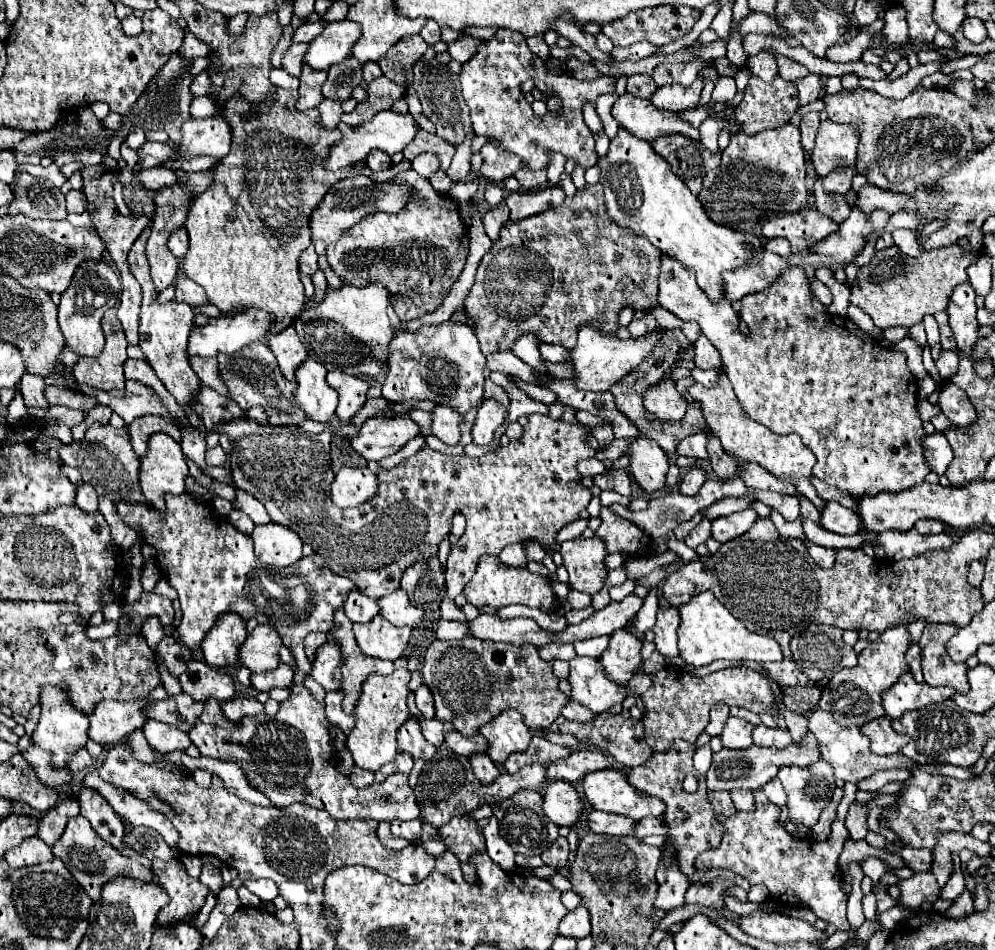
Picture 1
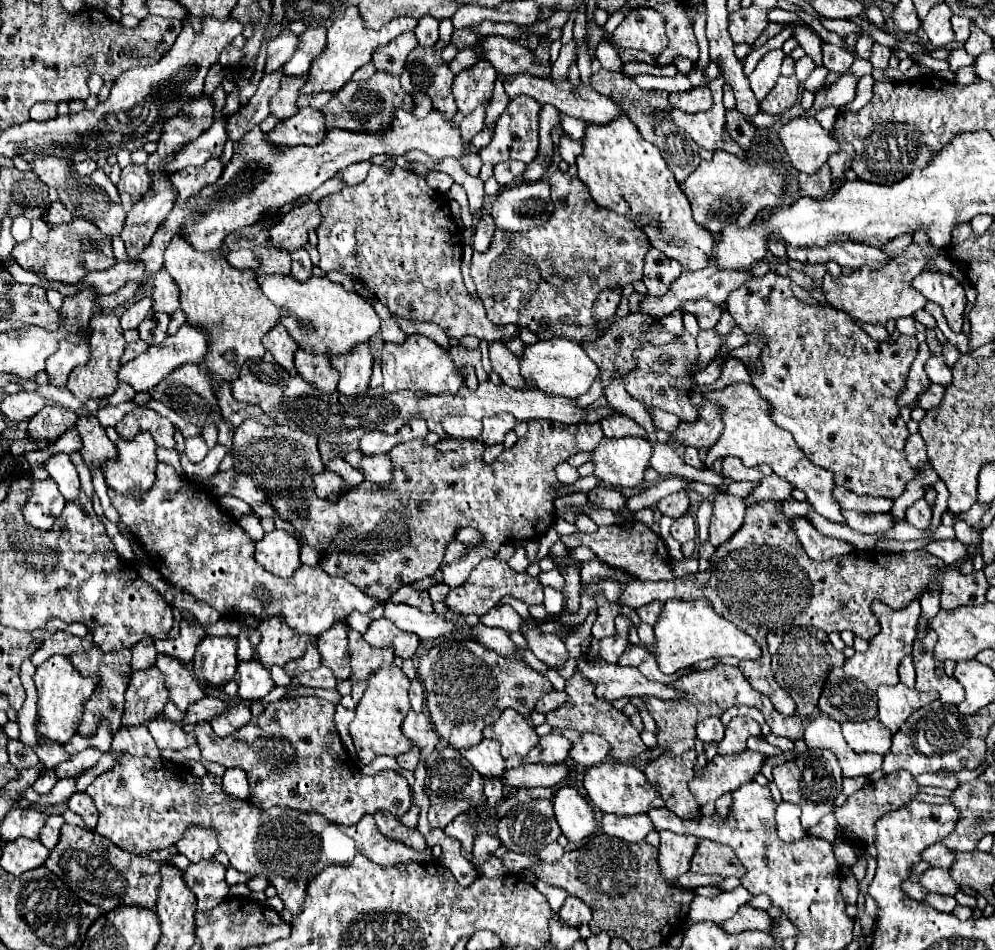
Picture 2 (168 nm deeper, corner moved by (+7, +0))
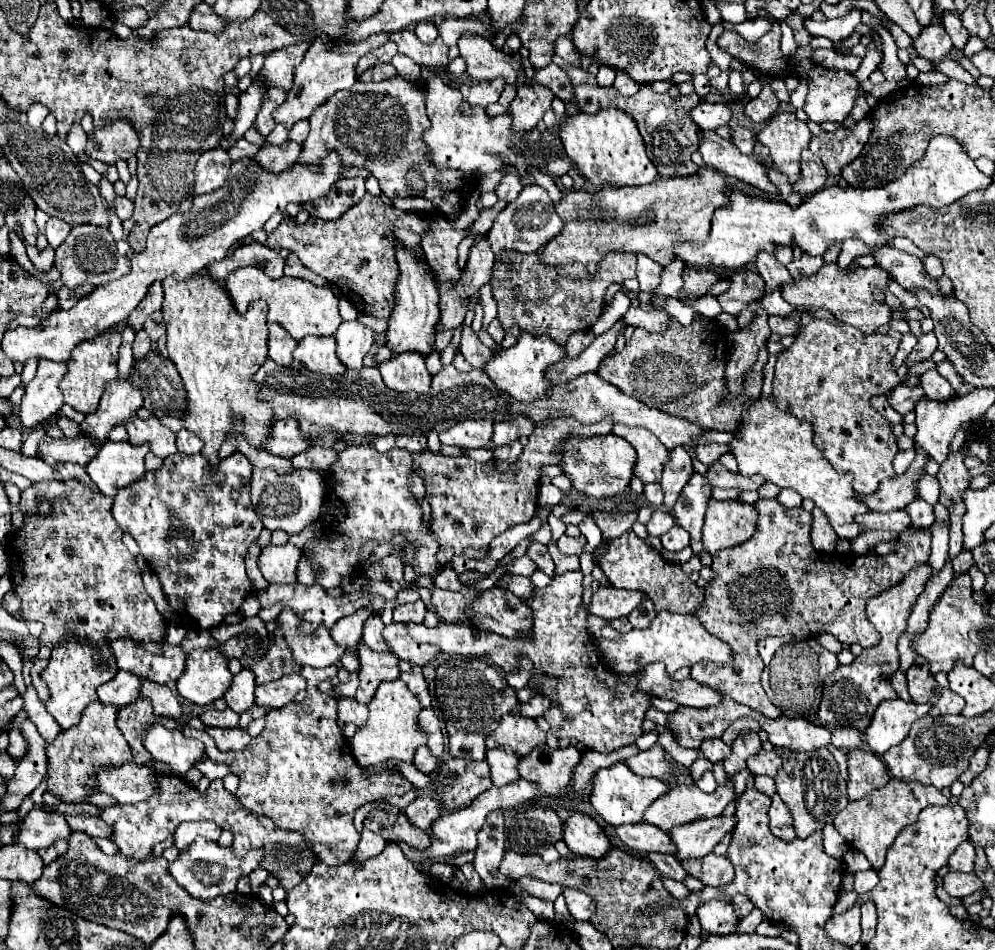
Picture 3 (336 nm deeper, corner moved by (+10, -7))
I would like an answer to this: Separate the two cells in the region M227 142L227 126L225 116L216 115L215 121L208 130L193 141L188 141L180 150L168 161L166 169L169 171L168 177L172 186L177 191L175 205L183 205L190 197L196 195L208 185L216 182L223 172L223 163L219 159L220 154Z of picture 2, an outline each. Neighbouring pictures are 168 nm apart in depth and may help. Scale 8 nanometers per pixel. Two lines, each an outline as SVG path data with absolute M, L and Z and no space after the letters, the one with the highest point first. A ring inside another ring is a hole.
M216 115L215 121L208 130L193 141L188 141L168 161L166 169L169 173L181 171L184 167L200 167L205 161L219 158L227 142L227 126L225 116Z
M219 158L205 161L200 167L187 166L181 171L168 174L170 183L175 187L177 196L175 205L183 205L208 185L216 182L223 172L223 163Z

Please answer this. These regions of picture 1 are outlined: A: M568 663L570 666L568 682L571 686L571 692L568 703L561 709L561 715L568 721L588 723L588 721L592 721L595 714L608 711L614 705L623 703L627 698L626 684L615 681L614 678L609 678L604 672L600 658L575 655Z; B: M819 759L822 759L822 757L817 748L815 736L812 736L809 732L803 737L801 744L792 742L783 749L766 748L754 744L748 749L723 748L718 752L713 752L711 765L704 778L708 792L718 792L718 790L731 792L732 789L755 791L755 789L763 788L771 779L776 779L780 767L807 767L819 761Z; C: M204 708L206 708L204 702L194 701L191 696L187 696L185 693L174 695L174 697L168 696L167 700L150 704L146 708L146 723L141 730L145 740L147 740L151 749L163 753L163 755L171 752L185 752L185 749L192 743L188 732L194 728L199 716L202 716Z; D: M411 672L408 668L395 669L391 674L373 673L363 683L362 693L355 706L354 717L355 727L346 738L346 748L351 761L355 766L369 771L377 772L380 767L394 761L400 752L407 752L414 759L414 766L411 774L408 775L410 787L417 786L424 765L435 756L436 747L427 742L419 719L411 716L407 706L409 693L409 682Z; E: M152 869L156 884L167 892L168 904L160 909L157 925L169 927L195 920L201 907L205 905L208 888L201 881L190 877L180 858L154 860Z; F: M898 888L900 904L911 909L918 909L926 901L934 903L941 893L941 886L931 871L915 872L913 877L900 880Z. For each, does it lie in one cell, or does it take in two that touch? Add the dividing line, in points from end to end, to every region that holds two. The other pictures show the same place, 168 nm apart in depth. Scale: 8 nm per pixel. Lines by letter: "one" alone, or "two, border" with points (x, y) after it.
A: two, border (569, 698), (584, 704), (594, 714)
B: one
C: two, border (146, 718), (161, 720), (187, 732)
D: two, border (412, 716), (397, 730), (396, 741), (400, 751)
E: one
F: one

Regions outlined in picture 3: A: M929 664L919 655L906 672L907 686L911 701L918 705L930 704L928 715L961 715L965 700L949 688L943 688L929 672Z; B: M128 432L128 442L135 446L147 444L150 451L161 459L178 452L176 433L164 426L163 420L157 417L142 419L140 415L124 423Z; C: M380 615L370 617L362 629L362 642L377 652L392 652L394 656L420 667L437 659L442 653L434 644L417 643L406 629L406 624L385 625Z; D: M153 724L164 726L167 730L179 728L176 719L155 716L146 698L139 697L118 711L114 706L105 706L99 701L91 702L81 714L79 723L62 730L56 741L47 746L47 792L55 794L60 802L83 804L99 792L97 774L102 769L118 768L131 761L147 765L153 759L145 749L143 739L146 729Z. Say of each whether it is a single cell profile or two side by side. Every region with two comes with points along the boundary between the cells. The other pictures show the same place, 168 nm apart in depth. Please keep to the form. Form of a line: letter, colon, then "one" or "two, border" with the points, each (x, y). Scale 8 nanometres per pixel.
A: one
B: one
C: two, border (386, 625), (382, 629), (381, 635), (389, 651)
D: two, border (118, 711), (115, 715), (116, 728), (128, 743), (132, 760)

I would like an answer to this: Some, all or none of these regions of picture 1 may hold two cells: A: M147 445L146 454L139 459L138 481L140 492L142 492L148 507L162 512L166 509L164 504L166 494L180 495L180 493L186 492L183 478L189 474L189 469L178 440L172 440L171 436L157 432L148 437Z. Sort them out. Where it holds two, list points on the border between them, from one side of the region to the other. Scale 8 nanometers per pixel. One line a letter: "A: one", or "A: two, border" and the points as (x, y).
A: one

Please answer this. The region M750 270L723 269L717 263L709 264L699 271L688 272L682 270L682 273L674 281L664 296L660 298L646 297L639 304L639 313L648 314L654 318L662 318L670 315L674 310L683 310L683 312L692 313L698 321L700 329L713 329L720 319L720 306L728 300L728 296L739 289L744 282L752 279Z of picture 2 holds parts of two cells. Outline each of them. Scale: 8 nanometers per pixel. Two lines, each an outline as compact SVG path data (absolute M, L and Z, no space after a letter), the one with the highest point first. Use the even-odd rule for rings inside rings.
M717 263L709 264L708 267L699 269L699 271L688 272L682 270L681 275L672 283L668 293L660 298L649 296L642 300L639 304L639 313L648 314L648 316L654 318L662 318L670 315L674 310L682 310L684 303L696 302L700 299L707 299L720 307L723 303L726 303L731 293L744 285L744 282L750 281L753 278L752 276L750 270L723 269Z
M707 299L684 303L682 310L692 313L696 317L700 329L713 329L721 317L720 307Z

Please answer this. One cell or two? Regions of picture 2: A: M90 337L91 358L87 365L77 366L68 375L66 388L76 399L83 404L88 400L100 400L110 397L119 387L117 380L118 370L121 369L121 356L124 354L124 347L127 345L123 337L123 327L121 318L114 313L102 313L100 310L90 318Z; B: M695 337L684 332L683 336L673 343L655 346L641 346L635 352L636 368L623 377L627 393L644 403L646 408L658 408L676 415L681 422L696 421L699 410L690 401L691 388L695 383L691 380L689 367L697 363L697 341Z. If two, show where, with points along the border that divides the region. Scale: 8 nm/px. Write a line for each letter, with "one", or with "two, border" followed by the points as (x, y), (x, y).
A: one
B: one

